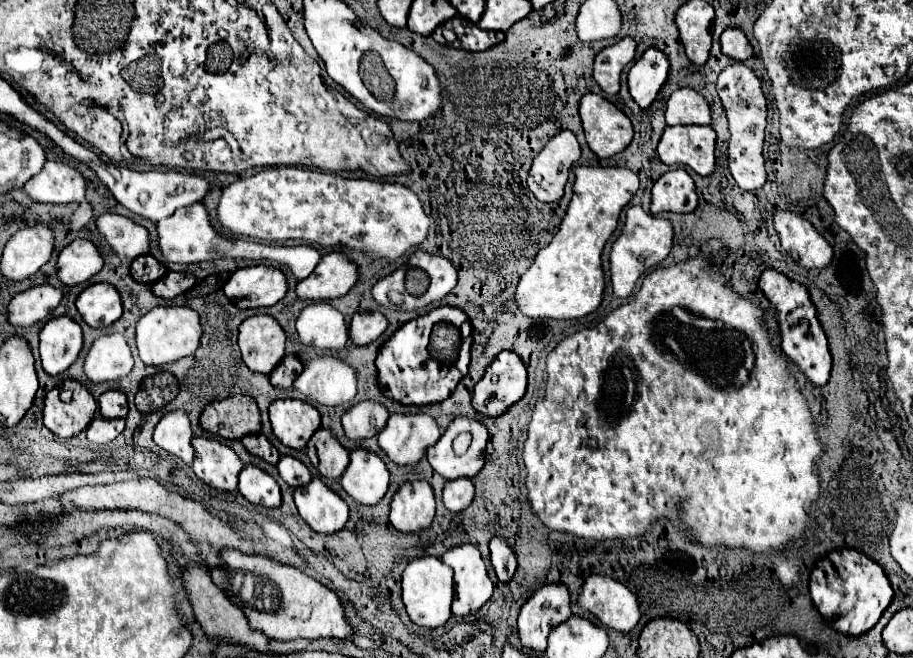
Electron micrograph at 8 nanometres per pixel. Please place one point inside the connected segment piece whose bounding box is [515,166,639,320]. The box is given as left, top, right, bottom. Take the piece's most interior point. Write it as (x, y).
(566, 281)

